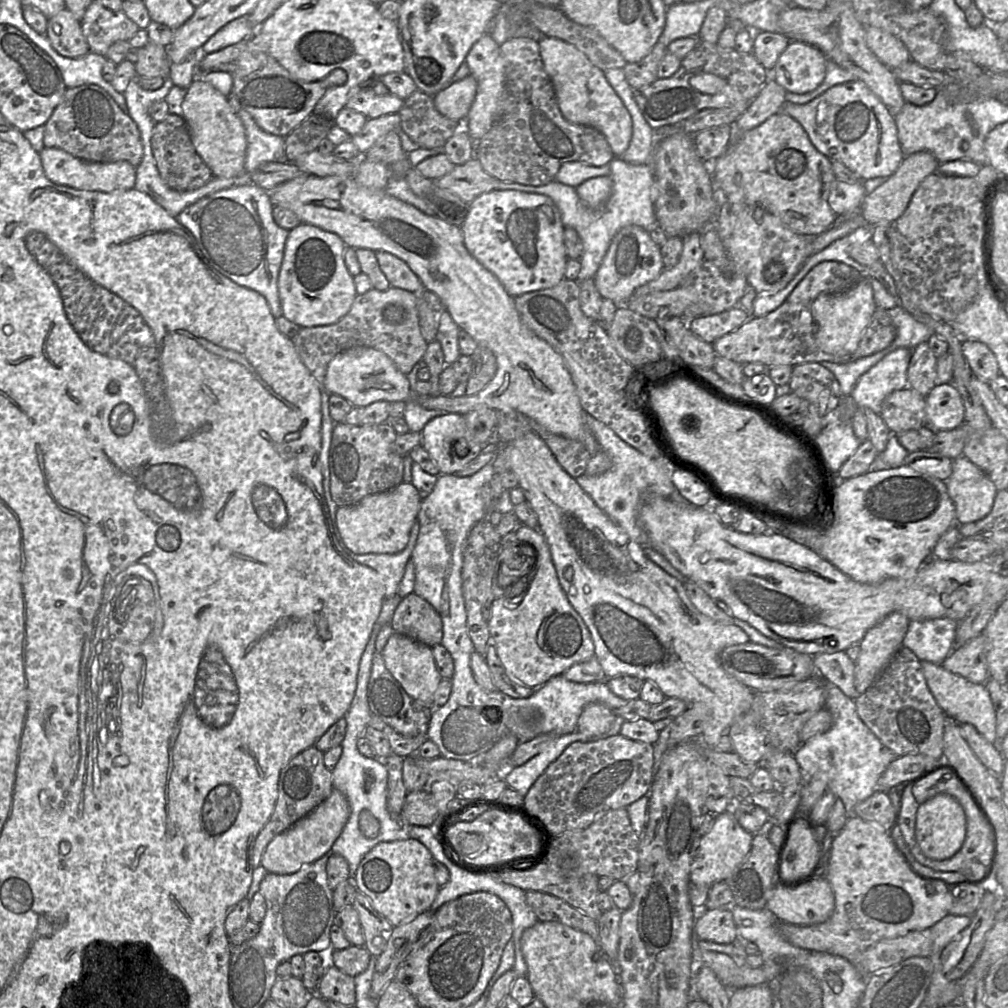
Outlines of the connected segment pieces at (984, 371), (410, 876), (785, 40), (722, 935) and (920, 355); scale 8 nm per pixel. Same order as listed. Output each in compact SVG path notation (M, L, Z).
M966 339L962 350L973 374L979 379L989 384L1000 374L996 356L984 343Z
M411 837L377 844L361 860L353 882L357 890L365 894L373 907L394 927L430 910L439 890L435 878L435 859L420 841Z
M755 32L752 54L758 62L770 73L781 55L790 43L790 39L782 33Z
M703 908L694 923L696 939L720 944L733 943L737 938L736 925L730 910Z
M922 342L912 349L912 358L907 375L908 385L922 396L927 396L937 381L937 360L928 342Z

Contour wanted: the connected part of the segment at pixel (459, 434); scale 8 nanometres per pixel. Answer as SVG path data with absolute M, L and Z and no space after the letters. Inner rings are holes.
M444 413L429 420L421 430L421 446L429 453L441 474L454 475L464 469L481 452L483 446L474 441L463 415Z

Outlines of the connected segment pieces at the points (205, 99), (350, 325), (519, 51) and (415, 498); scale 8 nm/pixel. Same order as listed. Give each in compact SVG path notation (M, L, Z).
M195 78L187 88L182 102L182 117L187 123L196 152L214 177L233 178L246 172L246 132L241 119L229 104L228 97L208 82Z
M390 286L385 291L379 291L372 287L367 292L355 296L349 312L338 322L322 326L301 327L298 333L290 339L294 343L303 364L321 386L325 379L327 366L334 356L341 351L356 346L372 347L384 352L395 366L407 375L418 361L423 360L428 344L423 338L419 326L417 301L416 293L401 288Z
M527 37L511 38L500 46L500 50L505 67L505 94L502 101L502 116L493 124L484 137L479 142L476 142L475 147L474 157L480 161L484 171L501 182L514 182L522 185L542 186L556 180L556 175L559 169L566 162L578 161L596 167L609 164L615 156L605 136L594 127L569 122L561 113L552 81L544 69L538 42Z
M401 482L384 492L368 495L358 503L338 506L335 523L345 546L355 554L396 554L409 540L410 531L418 517L421 497L412 483Z

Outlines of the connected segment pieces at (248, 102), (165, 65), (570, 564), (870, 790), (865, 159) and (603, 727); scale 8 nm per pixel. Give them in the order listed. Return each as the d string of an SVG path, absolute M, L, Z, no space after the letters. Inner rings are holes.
M263 51L242 52L236 61L232 75L232 92L265 132L286 137L294 128L304 121L330 87L342 85L347 80L346 72L336 69L323 80L306 82L292 75L279 62Z
M148 41L148 44L140 49L135 69L139 77L167 79L169 78L170 65L167 48Z
M528 432L506 444L506 449L507 457L510 461L510 471L513 471L518 477L519 487L524 492L526 501L529 503L529 505L537 515L538 530L540 530L540 532L544 535L547 544L549 545L558 581L570 604L581 616L591 634L591 638L594 644L595 658L600 663L605 673L605 677L612 678L618 675L628 675L639 678L643 681L649 680L658 686L665 697L679 698L689 705L695 702L705 703L710 708L711 712L710 719L708 722L706 722L706 726L701 735L701 742L707 748L713 748L718 742L719 738L725 732L727 732L735 719L740 715L746 713L750 709L754 699L755 691L745 686L734 676L728 674L721 666L719 659L719 654L724 648L749 642L750 640L747 634L741 628L733 624L728 625L719 623L699 612L687 596L683 584L676 578L666 573L650 559L648 559L648 557L644 553L643 546L631 539L624 530L618 527L594 503L590 496L581 489L577 481L567 472L565 472L545 441L539 435L533 432Z
M817 675L821 679L824 685L824 690L825 690L825 706L826 708L832 715L832 720L833 724L831 728L822 733L822 734L817 734L814 737L810 738L806 742L803 742L799 748L794 752L794 757L800 766L802 772L807 776L807 777L812 777L818 772L824 772L827 776L827 783L828 783L828 790L830 790L837 798L841 799L844 803L845 809L849 815L853 814L854 807L861 801L867 799L870 797L876 790L877 790L877 782L879 777L882 775L882 773L886 770L888 765L896 759L898 756L895 755L895 753L890 750L888 747L886 747L878 738L877 736L865 725L865 723L861 720L857 713L857 708L856 708L856 703L855 700L847 697L836 685L829 681L825 681Z
M860 80L833 86L804 105L785 103L780 112L792 117L802 126L819 153L830 161L841 162L863 180L889 178L905 158L894 117Z
M601 703L588 704L577 721L576 731L592 740L606 738L615 721L615 711Z

